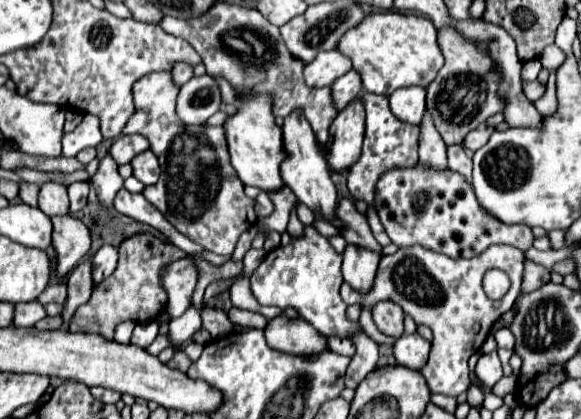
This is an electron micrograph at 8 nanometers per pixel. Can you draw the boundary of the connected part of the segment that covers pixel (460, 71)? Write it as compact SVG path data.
M444 29L438 35L438 45L444 55L444 67L426 87L426 105L444 143L452 145L462 143L466 133L482 125L490 115L500 113L504 101L496 95L498 77L492 73L492 61L482 47L472 45L452 29Z

